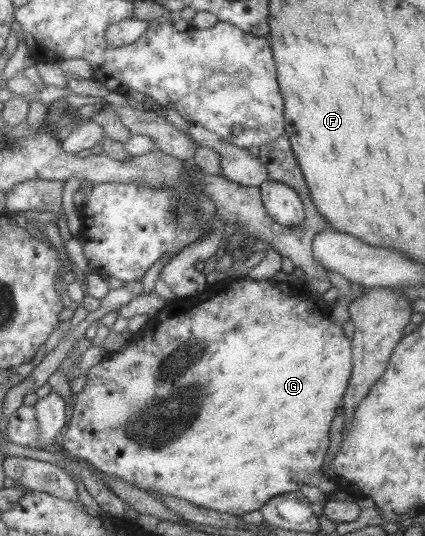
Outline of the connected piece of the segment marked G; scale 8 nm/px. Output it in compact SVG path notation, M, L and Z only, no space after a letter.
M249 276L237 280L225 279L221 283L206 285L206 289L182 301L167 303L160 316L151 318L143 327L143 335L131 341L123 353L113 353L109 359L101 360L84 374L87 383L74 406L71 421L65 427L62 446L66 455L82 460L93 470L99 470L132 483L145 491L178 497L193 505L220 511L221 513L243 515L256 510L272 497L299 490L303 485L315 486L327 496L339 490L336 482L329 483L322 471L323 459L329 449L329 429L338 414L341 399L344 398L353 372L352 339L345 336L343 328L328 318L327 312L312 308L316 295L307 289L303 281L293 282L292 295L276 288L272 280L256 281Z

